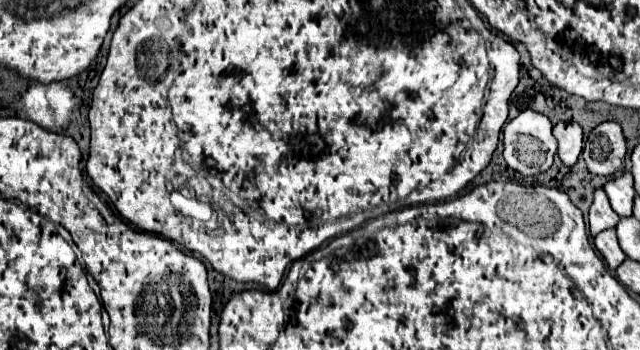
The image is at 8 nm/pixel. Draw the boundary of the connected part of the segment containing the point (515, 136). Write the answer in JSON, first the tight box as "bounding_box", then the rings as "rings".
{"bounding_box":[503,109,557,177],"rings":[[[531,109],[521,111],[511,123],[507,123],[507,127],[503,131],[503,135],[505,135],[503,137],[503,143],[505,143],[503,157],[505,157],[507,165],[511,169],[523,173],[525,177],[547,171],[553,165],[553,157],[557,153],[557,141],[553,137],[551,129],[553,129],[553,125],[545,115],[531,111]]]}

